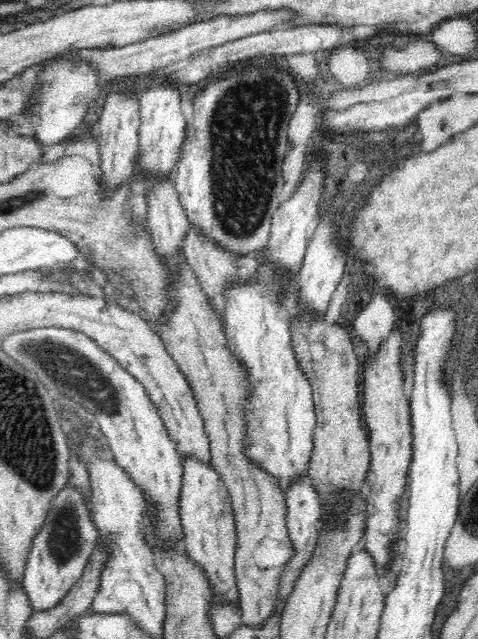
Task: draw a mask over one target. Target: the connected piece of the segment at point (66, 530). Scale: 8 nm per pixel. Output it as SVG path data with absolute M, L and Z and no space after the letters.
M70 479L52 501L50 511L44 519L44 527L36 533L32 549L26 561L23 588L29 597L33 611L46 611L56 607L82 577L83 569L98 543L99 532L90 514L85 495L76 490Z

